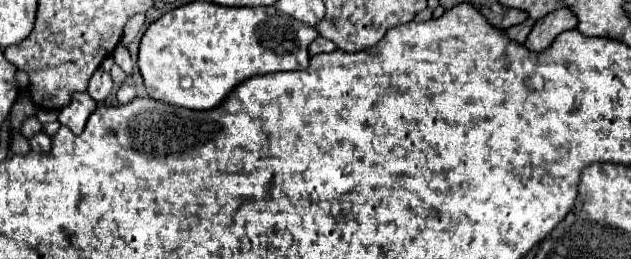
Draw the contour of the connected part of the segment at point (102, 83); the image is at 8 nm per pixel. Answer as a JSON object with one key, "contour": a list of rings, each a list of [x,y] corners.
{"contour":[[[97,69],[89,81],[89,89],[87,93],[95,99],[95,101],[103,101],[105,97],[109,97],[113,89],[113,81],[111,81],[111,75],[107,71],[101,71]]]}

